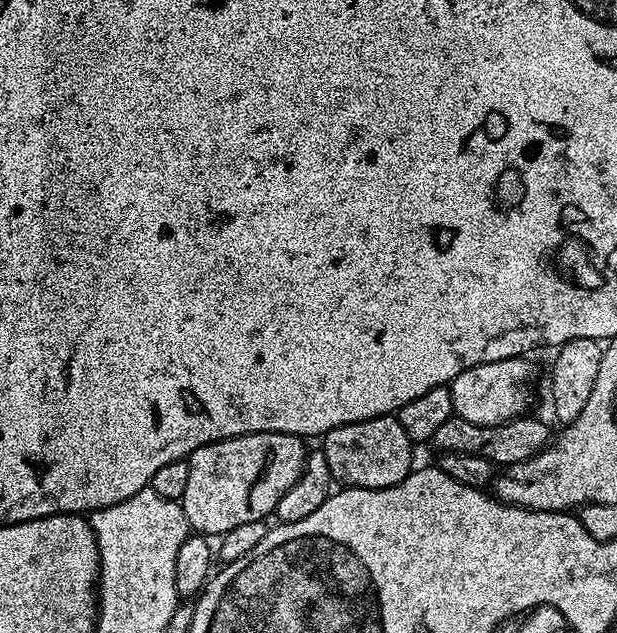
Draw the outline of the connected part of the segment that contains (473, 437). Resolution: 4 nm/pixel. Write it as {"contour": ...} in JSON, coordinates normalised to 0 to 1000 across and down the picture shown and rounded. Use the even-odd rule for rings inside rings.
{"contour":[[[846,654],[818,670],[776,673],[765,667],[752,665],[750,660],[736,656],[712,679],[705,679],[699,701],[710,708],[710,716],[742,714],[744,717],[763,719],[773,716],[789,725],[801,736],[823,736],[835,730],[848,730],[877,712],[891,700],[893,682],[877,664],[862,664],[857,654]]]}

